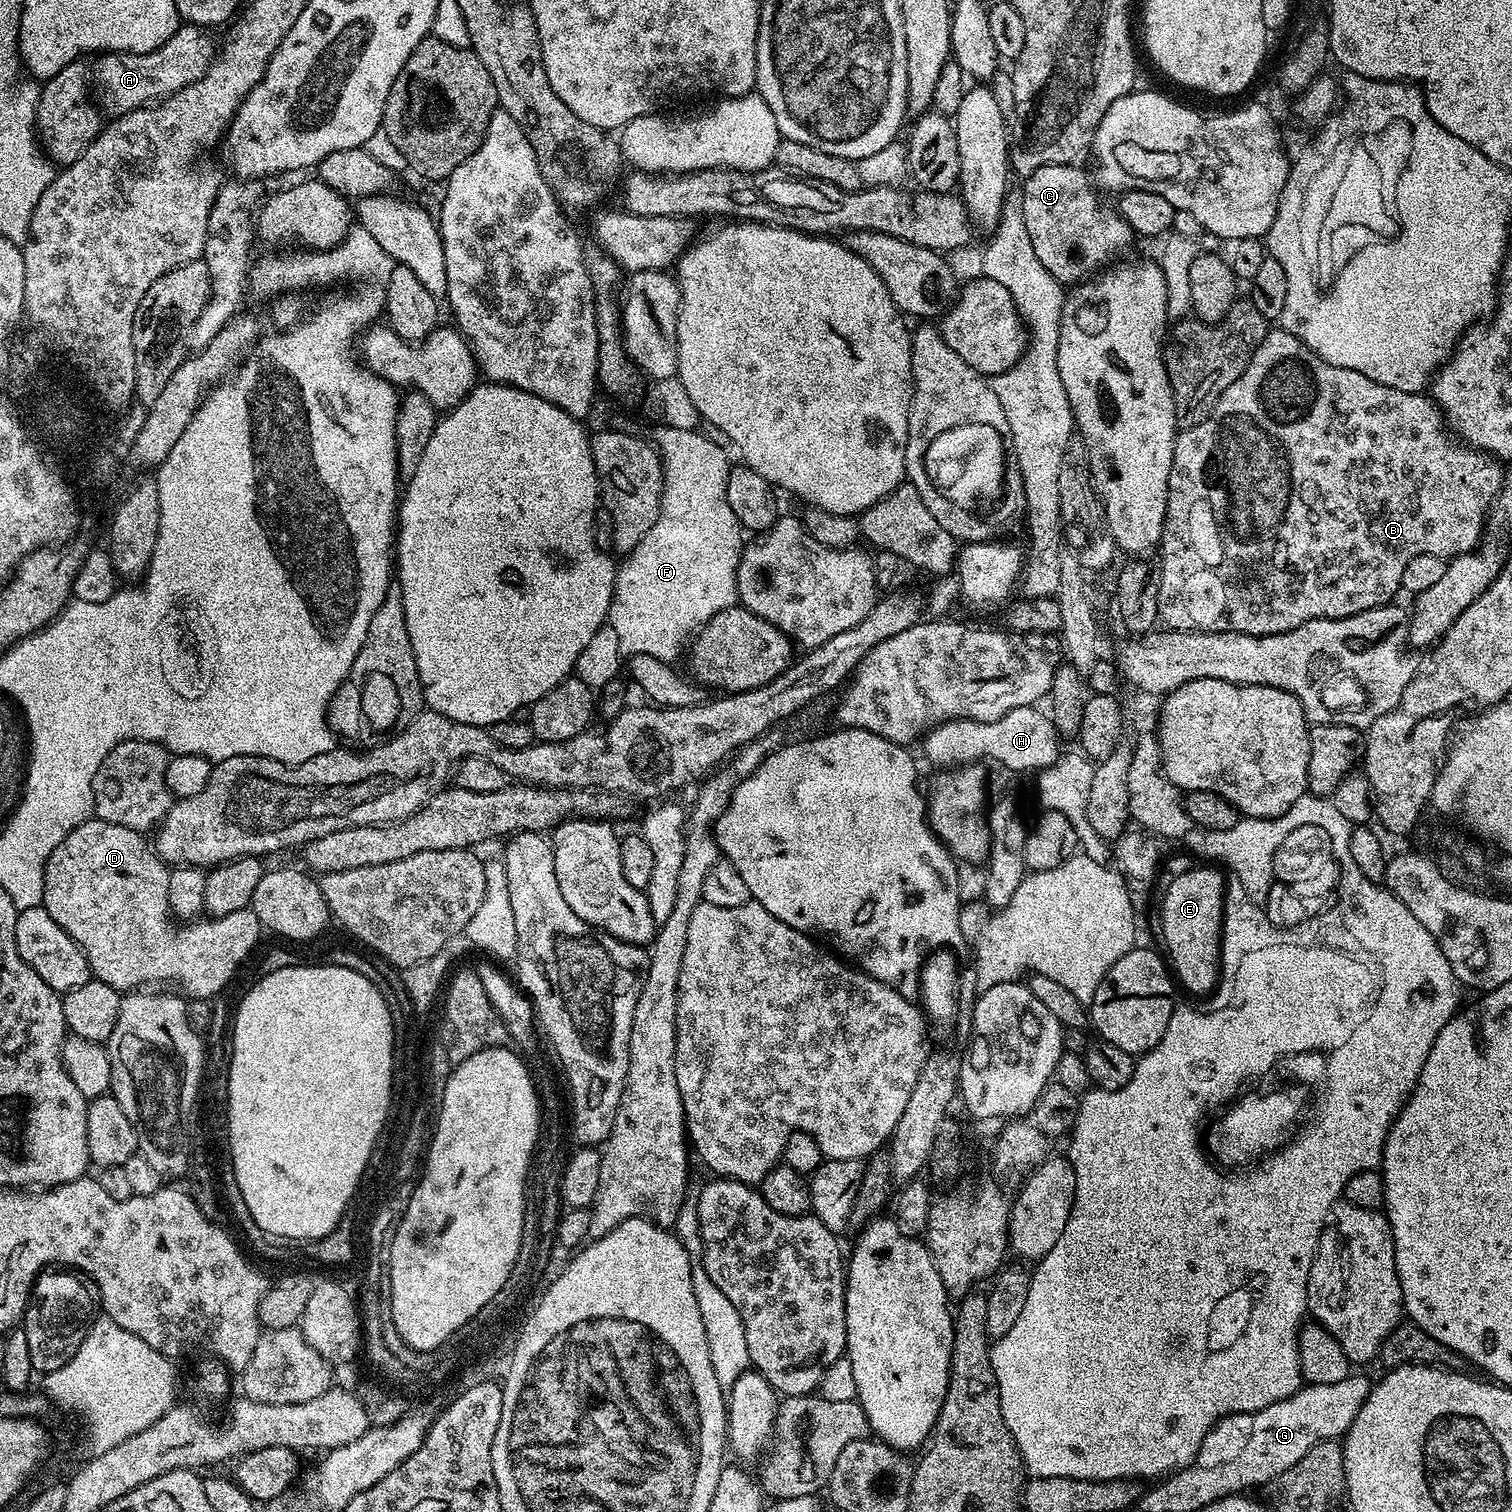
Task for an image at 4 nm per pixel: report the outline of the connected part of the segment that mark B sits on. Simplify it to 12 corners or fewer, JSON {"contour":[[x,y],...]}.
{"contour":[[1279,326],[1176,437],[1193,632],[1379,608],[1501,461]]}

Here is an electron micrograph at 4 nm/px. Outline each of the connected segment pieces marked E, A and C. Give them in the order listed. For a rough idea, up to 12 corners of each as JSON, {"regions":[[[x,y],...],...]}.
{"regions":[[[1193,866],[1163,889],[1160,928],[1186,991],[1220,979],[1226,891]],[[185,23],[158,50],[106,52],[90,80],[112,118],[198,82],[218,51]],[[1075,163],[1022,185],[1038,262],[1079,286],[1126,251],[1132,227]]]}

